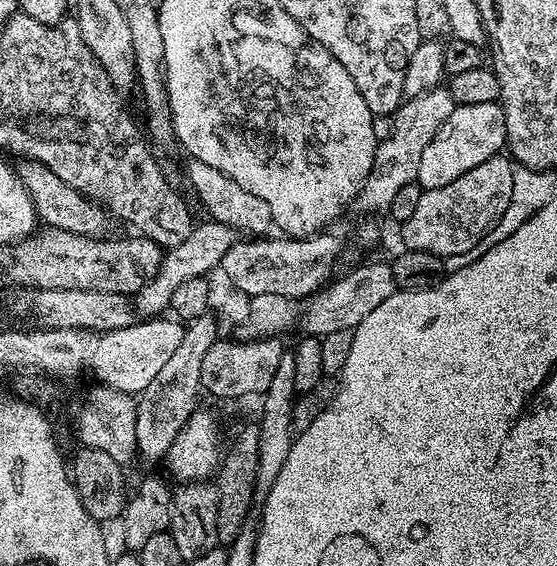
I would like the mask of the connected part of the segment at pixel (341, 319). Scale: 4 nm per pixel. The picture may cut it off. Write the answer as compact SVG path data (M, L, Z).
M386 261L357 266L351 272L335 280L336 278L314 293L308 301L310 304L307 330L310 335L318 338L331 334L332 331L352 331L357 328L363 318L367 318L380 302L385 302L398 289L394 280L393 267Z

